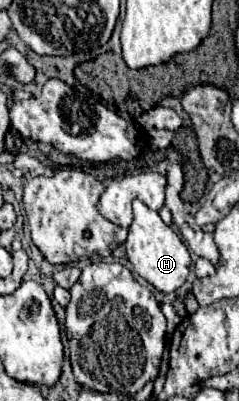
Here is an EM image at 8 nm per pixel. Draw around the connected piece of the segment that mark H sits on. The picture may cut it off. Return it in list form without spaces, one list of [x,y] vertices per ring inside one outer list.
[[[132,201],[134,221],[128,227],[128,239],[126,239],[126,255],[128,261],[134,265],[134,271],[146,279],[150,285],[154,285],[162,293],[174,293],[188,277],[190,269],[190,253],[178,233],[170,229],[156,211],[148,209],[142,201]]]

